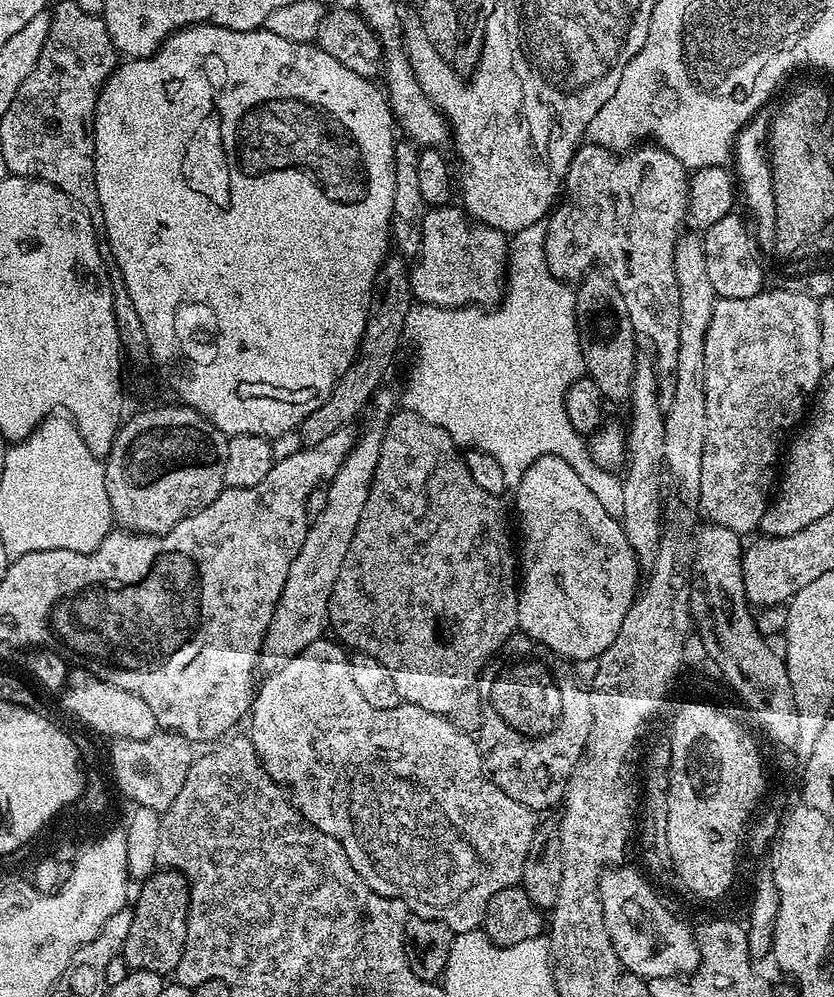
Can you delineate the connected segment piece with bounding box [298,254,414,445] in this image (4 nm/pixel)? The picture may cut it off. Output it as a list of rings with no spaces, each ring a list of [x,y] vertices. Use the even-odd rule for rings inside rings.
[[[399,254],[385,256],[372,287],[372,297],[366,314],[366,330],[362,330],[360,339],[360,351],[346,374],[342,374],[342,378],[334,382],[330,398],[326,398],[326,402],[322,402],[322,406],[318,406],[314,414],[310,414],[300,423],[298,431],[305,445],[322,442],[326,434],[334,434],[334,430],[349,427],[353,423],[352,419],[363,408],[369,407],[372,397],[385,383],[384,372],[390,371],[396,360],[400,335],[405,335],[406,332],[406,314],[412,309],[413,303],[409,263]]]

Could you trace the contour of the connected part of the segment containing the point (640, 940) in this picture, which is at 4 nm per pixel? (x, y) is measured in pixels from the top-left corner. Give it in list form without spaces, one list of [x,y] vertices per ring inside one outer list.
[[[609,867],[600,877],[598,893],[606,930],[614,942],[621,969],[647,981],[672,976],[680,978],[695,972],[700,965],[700,952],[696,949],[693,929],[688,929],[656,897],[655,890],[634,869],[624,867]]]

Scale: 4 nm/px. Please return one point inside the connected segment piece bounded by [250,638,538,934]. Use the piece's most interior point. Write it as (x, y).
(405, 793)

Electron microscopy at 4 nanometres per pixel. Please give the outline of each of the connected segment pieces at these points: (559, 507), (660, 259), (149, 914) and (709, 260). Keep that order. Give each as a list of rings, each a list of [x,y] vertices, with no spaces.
[[[543,456],[535,460],[522,474],[522,482],[518,482],[518,486],[514,489],[514,496],[516,496],[516,512],[520,515],[520,532],[524,535],[524,545],[521,548],[519,545],[518,548],[518,568],[522,573],[518,580],[519,631],[525,632],[530,639],[545,644],[550,651],[565,656],[569,662],[598,658],[608,649],[610,642],[614,642],[614,638],[618,638],[618,626],[622,626],[622,618],[626,618],[632,601],[638,595],[638,585],[642,580],[642,569],[636,563],[634,550],[630,550],[630,542],[626,542],[624,527],[620,525],[617,517],[606,514],[602,502],[598,502],[598,498],[594,498],[594,494],[590,494],[586,482],[582,482],[578,478],[574,466],[570,466],[568,462],[557,456]]]
[[[591,142],[581,143],[580,147],[576,149],[576,153],[572,155],[568,173],[564,175],[562,199],[555,205],[554,211],[546,220],[548,233],[544,236],[542,247],[544,250],[544,261],[548,264],[550,274],[561,282],[572,282],[568,280],[576,282],[595,265],[592,264],[595,260],[605,260],[608,263],[608,268],[606,267],[607,275],[611,277],[612,283],[616,285],[617,291],[620,292],[624,299],[624,304],[632,304],[632,312],[636,312],[636,316],[640,316],[640,312],[652,312],[652,324],[660,324],[660,316],[664,316],[664,324],[668,324],[668,316],[676,316],[676,303],[680,301],[678,298],[678,282],[674,274],[674,250],[676,249],[677,240],[682,235],[680,227],[685,227],[686,224],[689,175],[689,169],[684,167],[684,163],[681,160],[674,158],[674,154],[670,154],[655,142],[644,142],[627,152],[619,154]]]
[[[156,870],[152,877],[145,882],[140,888],[140,893],[135,893],[134,896],[134,907],[132,908],[132,921],[130,922],[130,934],[126,938],[124,943],[124,951],[122,953],[124,961],[128,963],[129,969],[132,970],[150,970],[151,972],[159,972],[161,974],[172,974],[175,973],[178,962],[182,958],[182,950],[186,946],[186,930],[188,929],[188,907],[190,906],[190,890],[188,889],[188,878],[181,872],[175,870]]]
[[[733,214],[714,222],[703,233],[706,270],[714,286],[717,297],[754,298],[754,294],[765,291],[764,273],[766,268],[761,264],[761,251],[757,247],[756,237],[749,221],[739,214]]]

